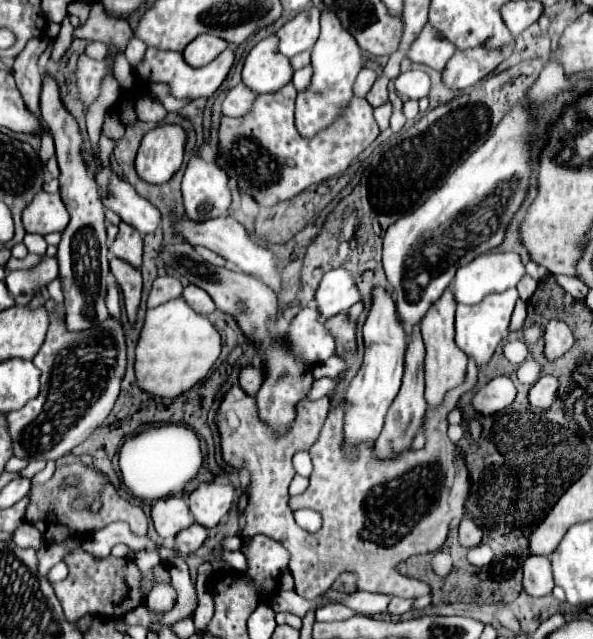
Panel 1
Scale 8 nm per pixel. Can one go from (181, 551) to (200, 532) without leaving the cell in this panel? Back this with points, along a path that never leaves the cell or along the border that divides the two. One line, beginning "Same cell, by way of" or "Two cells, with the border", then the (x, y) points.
Same cell, by way of (180, 541)

